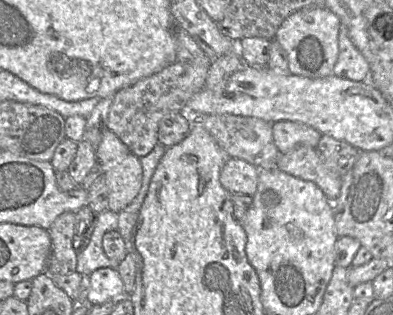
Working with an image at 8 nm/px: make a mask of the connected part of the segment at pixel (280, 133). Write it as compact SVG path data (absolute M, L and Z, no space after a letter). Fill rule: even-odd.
M277 121L272 124L274 143L283 154L301 145L317 147L323 134L318 130L294 121Z

